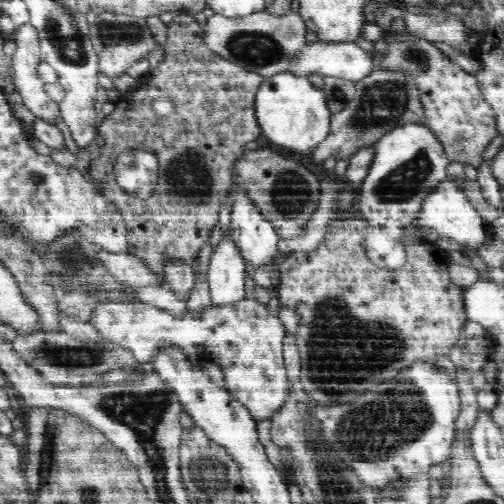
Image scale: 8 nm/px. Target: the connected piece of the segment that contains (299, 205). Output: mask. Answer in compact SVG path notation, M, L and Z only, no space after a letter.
M269 149L242 154L231 166L233 181L240 187L240 194L256 205L262 216L274 225L280 238L296 238L314 210L319 207L321 184L315 173L304 164L282 156Z

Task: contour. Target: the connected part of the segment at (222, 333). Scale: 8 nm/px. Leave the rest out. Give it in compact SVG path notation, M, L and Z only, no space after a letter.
M244 298L230 305L210 305L200 317L186 311L182 316L156 308L144 302L123 304L123 302L102 302L92 311L88 322L98 329L104 339L126 348L136 357L138 363L150 362L150 356L164 343L176 343L186 354L196 354L201 359L216 362L221 366L225 384L233 397L248 407L255 421L268 420L288 398L288 379L284 364L284 337L287 335L282 321L272 314L265 304Z

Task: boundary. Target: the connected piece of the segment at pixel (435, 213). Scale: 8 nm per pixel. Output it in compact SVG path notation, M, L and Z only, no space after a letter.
M448 180L442 181L429 196L426 196L422 210L418 214L418 220L414 223L424 227L426 236L431 232L436 232L439 237L446 236L448 239L463 244L467 248L467 250L463 250L465 254L468 252L477 253L479 246L491 238L489 224L477 213L463 191Z

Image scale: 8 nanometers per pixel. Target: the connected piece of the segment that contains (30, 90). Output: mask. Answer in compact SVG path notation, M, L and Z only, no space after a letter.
M32 24L16 28L11 37L17 50L10 56L13 64L13 86L20 93L24 106L37 118L56 126L56 118L61 116L59 103L48 98L44 91L45 83L37 74L38 64L42 60L38 32Z

